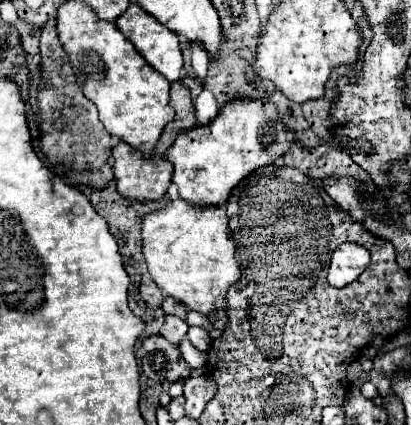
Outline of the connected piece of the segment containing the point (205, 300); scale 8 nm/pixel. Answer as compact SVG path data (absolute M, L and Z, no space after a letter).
M175 199L163 209L143 215L141 223L143 257L157 287L191 311L207 315L223 309L227 289L241 277L225 205L195 205Z

